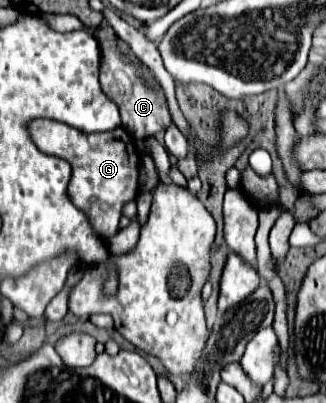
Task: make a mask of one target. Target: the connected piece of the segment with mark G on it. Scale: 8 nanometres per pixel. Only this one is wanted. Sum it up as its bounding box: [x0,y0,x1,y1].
[30,119,140,237]

